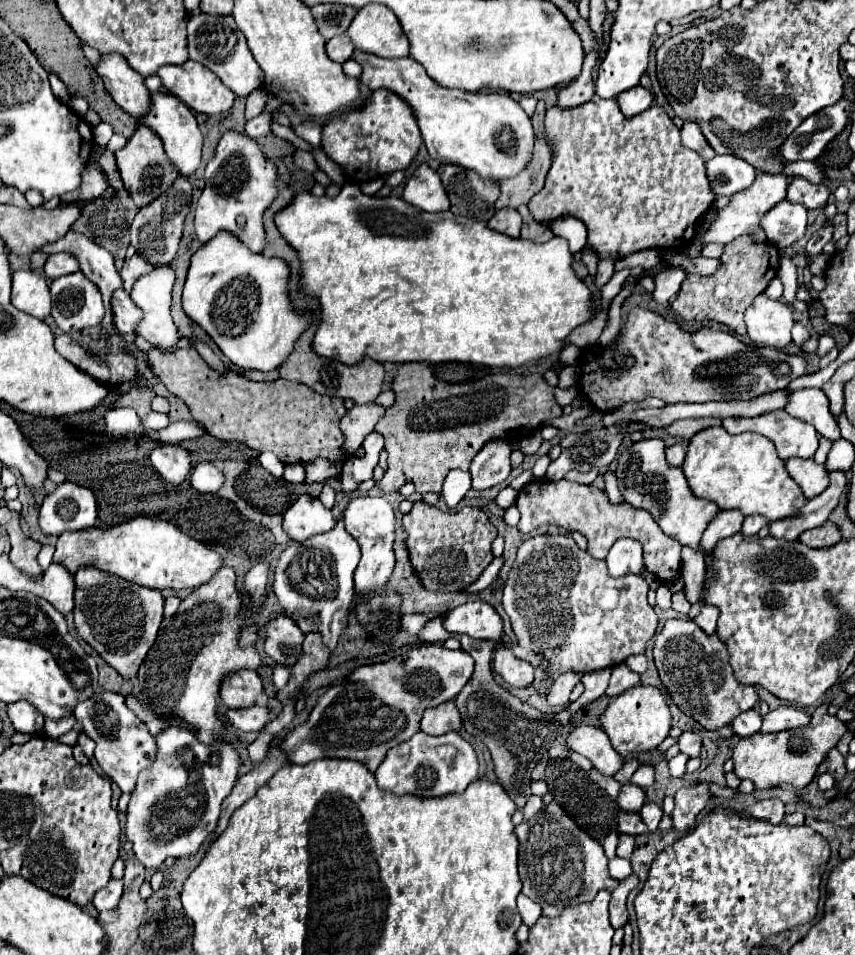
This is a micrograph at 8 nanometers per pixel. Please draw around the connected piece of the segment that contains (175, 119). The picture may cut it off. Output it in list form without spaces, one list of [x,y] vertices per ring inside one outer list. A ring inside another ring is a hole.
[[[152,92],[152,100],[154,100],[152,112],[146,118],[142,118],[138,124],[150,126],[162,138],[166,154],[168,154],[172,166],[178,170],[178,174],[182,178],[190,178],[196,172],[198,164],[200,164],[202,132],[198,128],[198,122],[194,118],[194,114],[190,112],[190,108],[186,108],[178,98],[174,98],[166,92]]]

